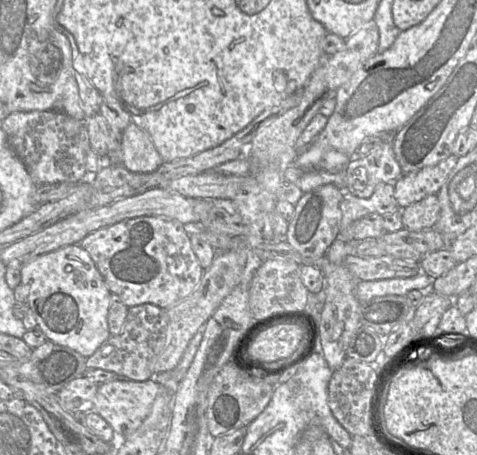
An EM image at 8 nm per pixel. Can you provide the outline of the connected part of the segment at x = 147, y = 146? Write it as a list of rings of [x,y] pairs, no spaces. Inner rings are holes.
[[[131,122],[122,131],[120,164],[134,173],[150,173],[156,171],[162,163],[150,136]]]

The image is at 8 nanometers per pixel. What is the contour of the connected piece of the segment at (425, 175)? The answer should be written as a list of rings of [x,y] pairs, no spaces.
[[[450,154],[433,167],[403,173],[393,182],[394,196],[398,207],[404,209],[427,196],[437,195],[448,175],[455,167],[458,158],[458,156]]]

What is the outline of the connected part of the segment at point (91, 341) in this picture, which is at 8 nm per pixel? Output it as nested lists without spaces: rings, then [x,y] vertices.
[[[80,244],[40,255],[20,268],[21,283],[28,287],[28,306],[47,340],[90,357],[109,337],[110,295],[89,253]]]

